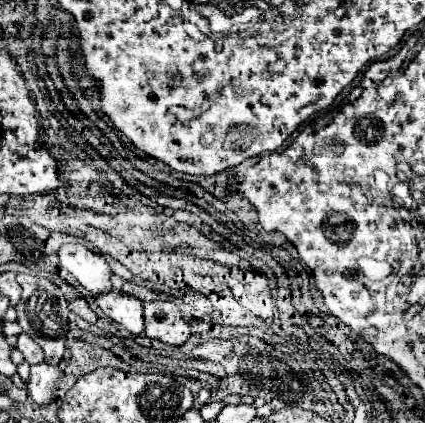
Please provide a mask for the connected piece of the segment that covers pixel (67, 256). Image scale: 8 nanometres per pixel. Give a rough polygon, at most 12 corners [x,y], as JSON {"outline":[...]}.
{"outline":[[63,244],[59,262],[93,296],[111,290],[111,270],[83,244]]}

